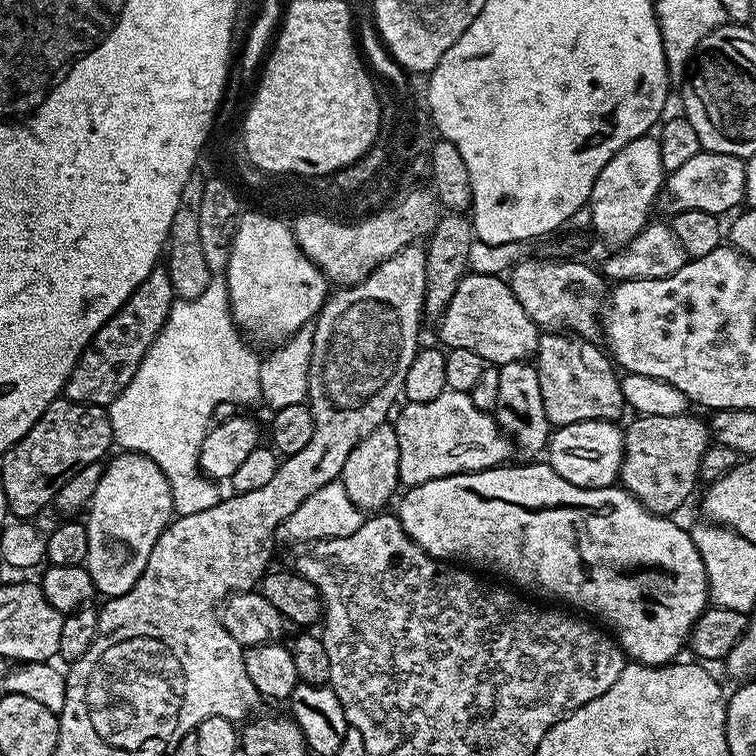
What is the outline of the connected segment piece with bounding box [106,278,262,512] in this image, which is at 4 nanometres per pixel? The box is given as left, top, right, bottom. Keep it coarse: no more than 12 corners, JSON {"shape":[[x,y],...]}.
{"shape":[[227,283],[177,299],[113,441],[161,468],[177,509],[222,499],[200,471],[214,406],[261,403],[261,357]]}

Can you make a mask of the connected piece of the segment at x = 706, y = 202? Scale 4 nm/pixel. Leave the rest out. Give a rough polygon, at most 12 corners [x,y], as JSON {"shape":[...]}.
{"shape":[[701,151],[667,173],[673,209],[739,209],[745,161]]}

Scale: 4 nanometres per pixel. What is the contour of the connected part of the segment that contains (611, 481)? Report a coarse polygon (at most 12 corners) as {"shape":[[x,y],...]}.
{"shape":[[619,423],[559,425],[546,463],[566,482],[611,488],[624,461]]}

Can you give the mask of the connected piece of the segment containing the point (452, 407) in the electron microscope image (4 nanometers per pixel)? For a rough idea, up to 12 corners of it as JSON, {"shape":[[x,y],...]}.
{"shape":[[469,393],[405,403],[401,485],[481,472],[514,452]]}

